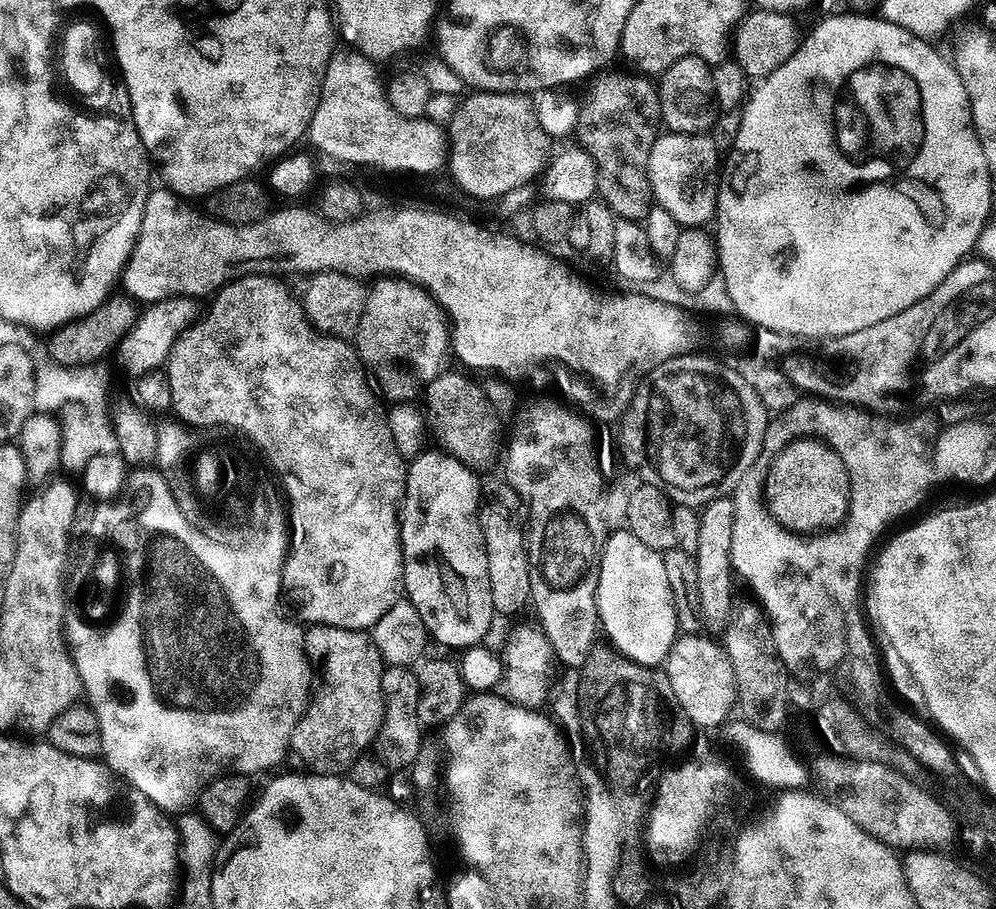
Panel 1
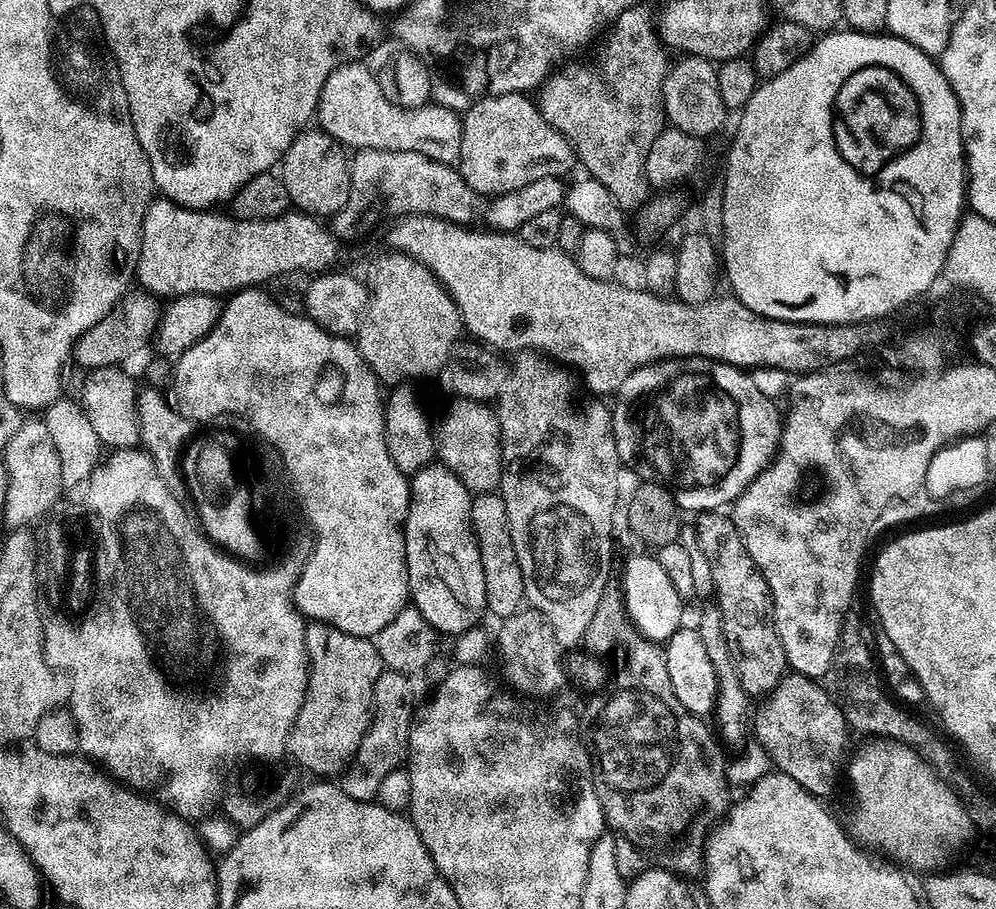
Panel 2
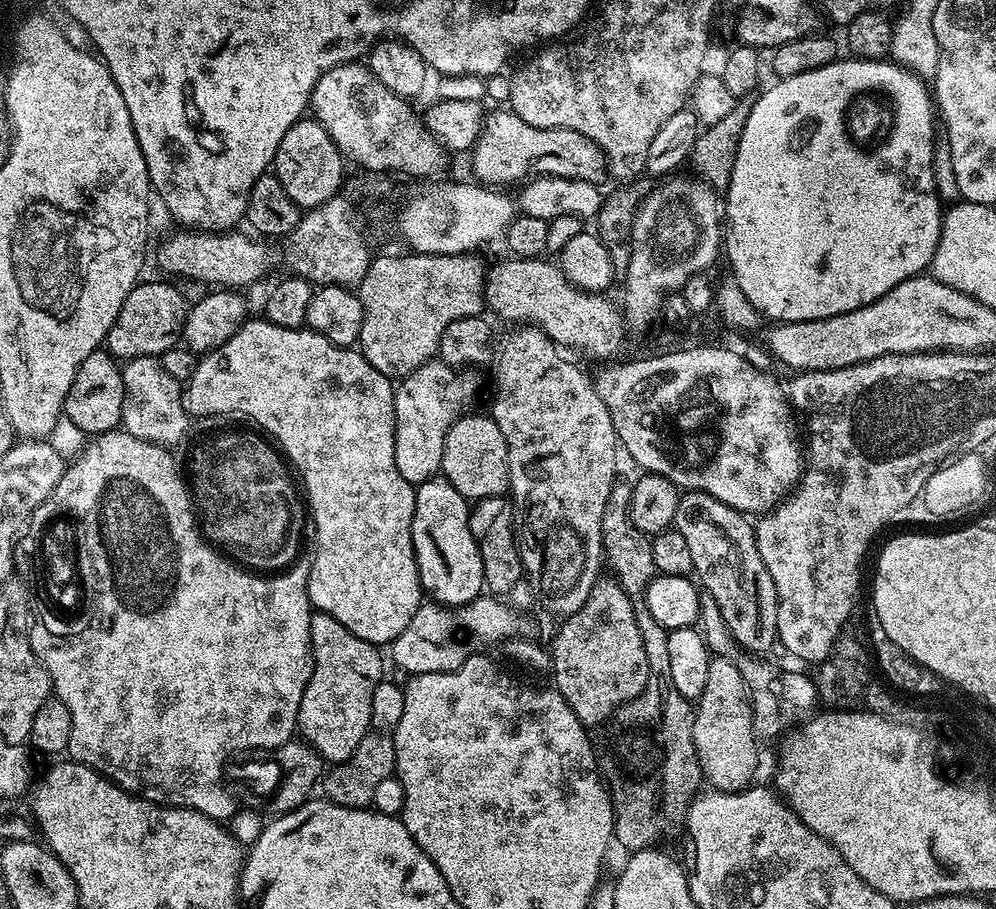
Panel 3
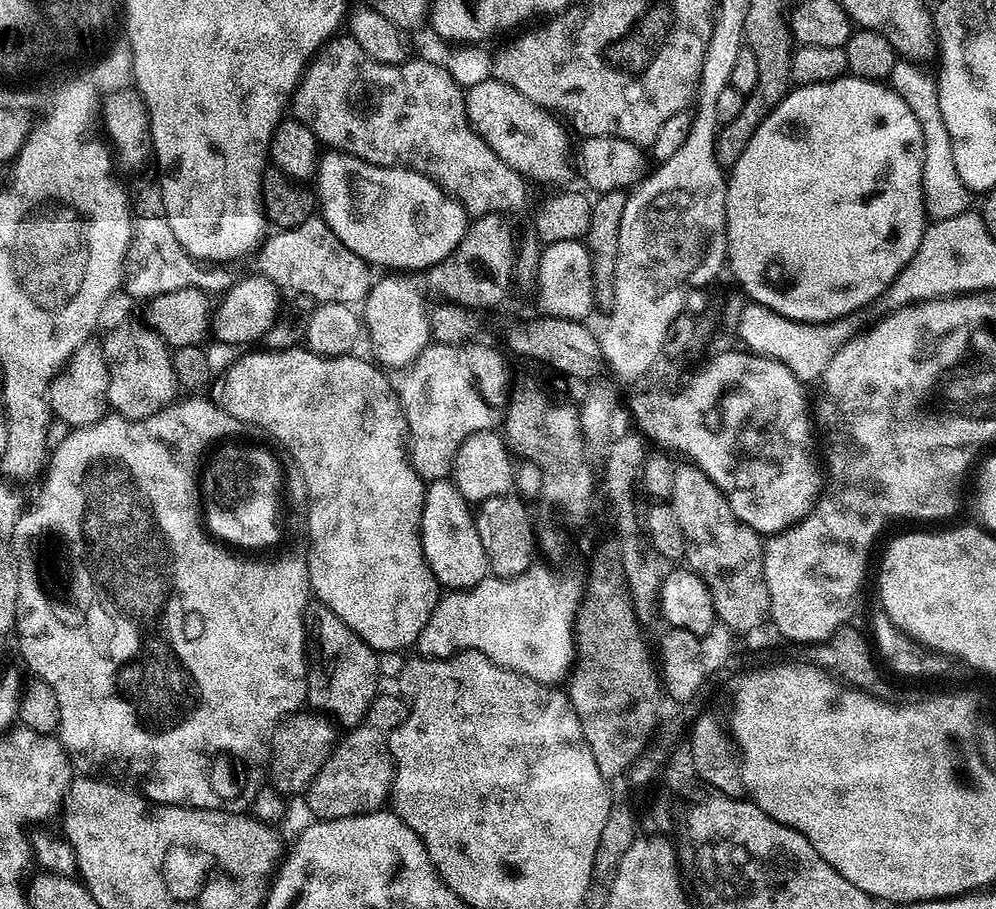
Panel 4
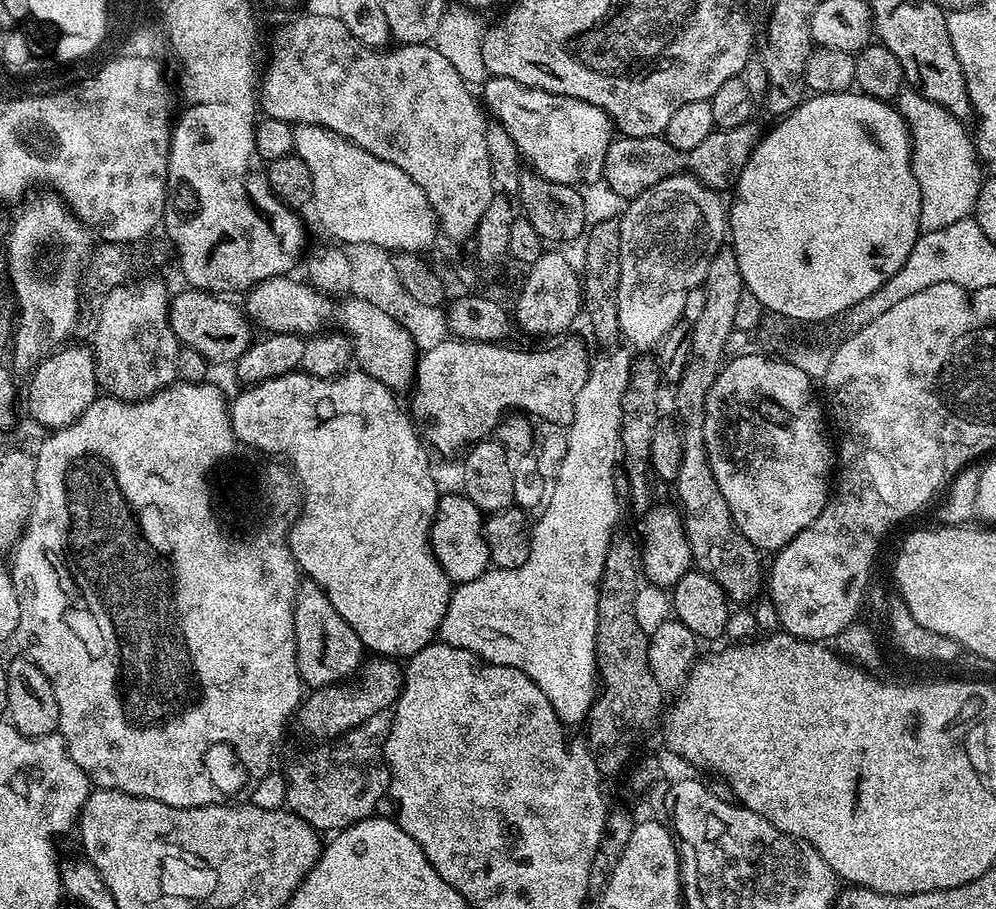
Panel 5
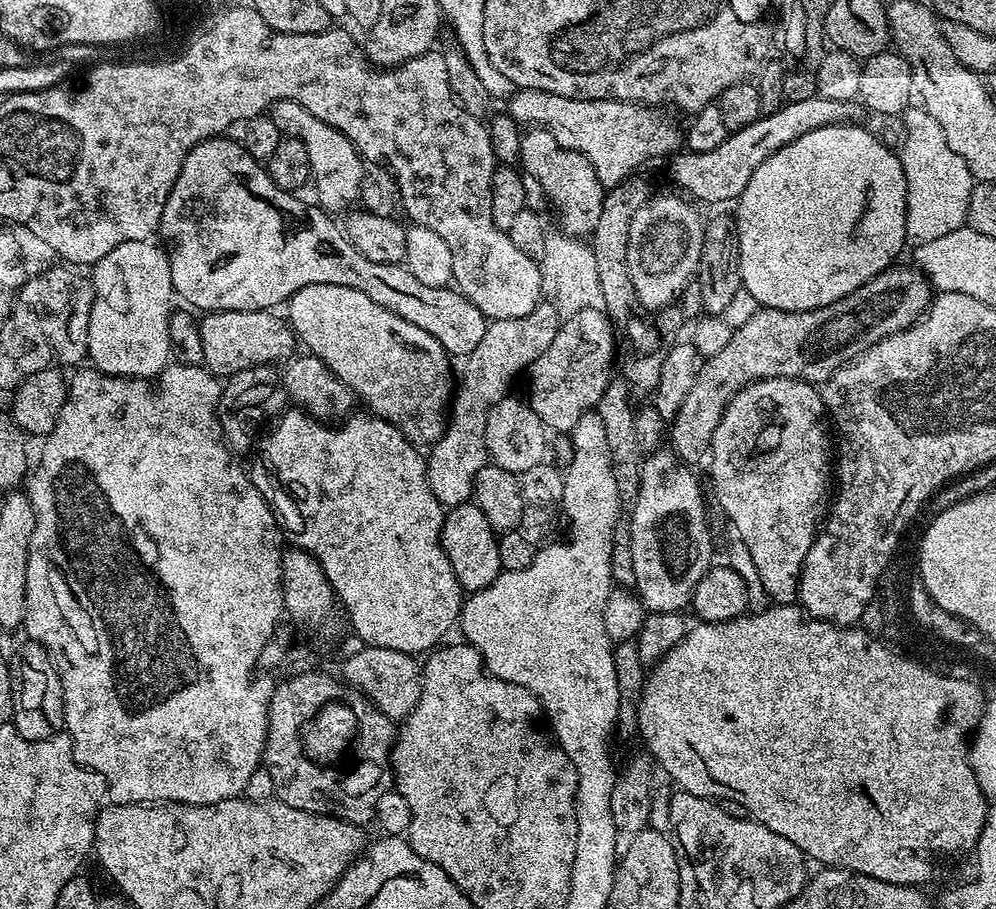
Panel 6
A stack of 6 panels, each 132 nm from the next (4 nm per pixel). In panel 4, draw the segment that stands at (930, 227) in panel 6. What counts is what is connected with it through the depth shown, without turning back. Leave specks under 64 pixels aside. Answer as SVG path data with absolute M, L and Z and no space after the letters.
M908 58L897 59L894 70L890 77L890 86L910 106L910 111L914 113L914 118L918 118L918 126L922 126L922 142L924 143L924 157L922 158L922 194L924 195L924 211L932 220L945 220L954 218L958 214L969 211L970 193L968 188L958 178L958 170L954 166L954 150L950 146L950 134L946 134L946 122L942 122L942 106L938 106L938 86L937 77L932 76L924 68L919 68L919 63Z

